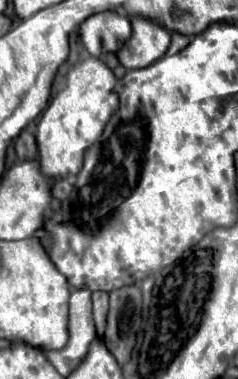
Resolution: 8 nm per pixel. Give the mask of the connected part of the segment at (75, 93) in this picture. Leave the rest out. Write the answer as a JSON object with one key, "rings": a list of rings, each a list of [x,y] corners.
{"rings":[[[85,58],[67,74],[67,86],[51,100],[37,124],[37,146],[41,172],[53,180],[77,174],[83,164],[87,148],[101,136],[111,114],[117,110],[119,96],[113,90],[117,78],[113,70],[99,58]]]}

